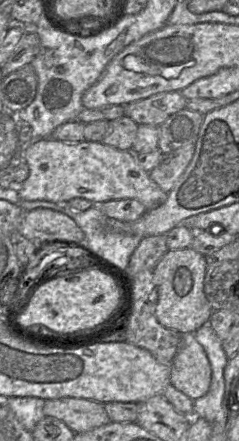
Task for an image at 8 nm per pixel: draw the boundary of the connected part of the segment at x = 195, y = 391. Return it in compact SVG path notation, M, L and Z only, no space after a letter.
M181 333L178 351L170 364L170 385L192 400L204 396L210 387L212 370L193 333Z

